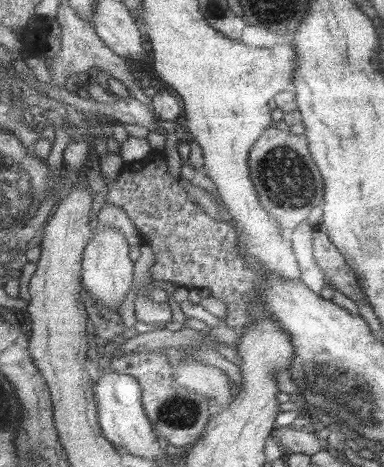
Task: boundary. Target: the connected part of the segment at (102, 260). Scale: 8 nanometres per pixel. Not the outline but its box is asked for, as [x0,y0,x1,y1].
[82,225,136,313]

